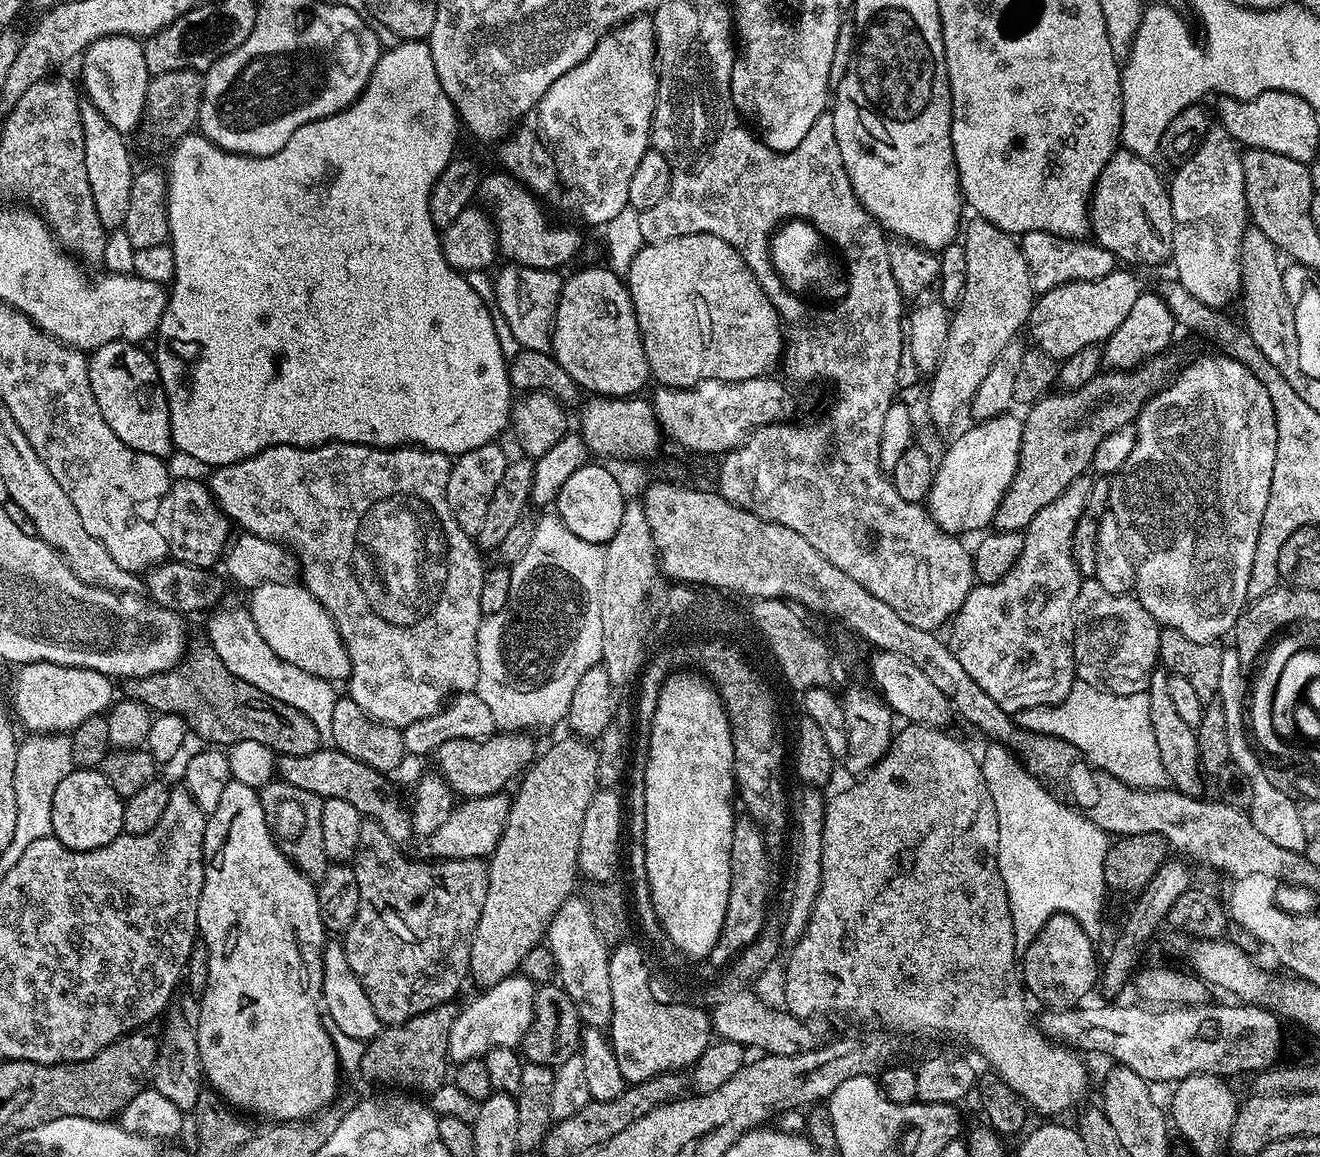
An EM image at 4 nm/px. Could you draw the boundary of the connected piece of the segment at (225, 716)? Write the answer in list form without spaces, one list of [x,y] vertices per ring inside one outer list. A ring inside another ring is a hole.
[[[200,638],[197,644],[195,641],[180,664],[169,672],[125,680],[122,687],[125,697],[142,702],[153,713],[181,716],[195,735],[197,732],[212,746],[257,741],[277,755],[301,756],[316,752],[322,744],[317,727],[306,714],[270,697],[270,694],[262,694],[258,686],[250,686],[250,682],[242,682],[242,678],[230,674],[204,638]]]

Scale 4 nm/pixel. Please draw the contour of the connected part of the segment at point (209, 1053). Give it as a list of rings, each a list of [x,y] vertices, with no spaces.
[[[229,780],[226,790],[222,790],[222,799],[218,806],[207,813],[208,825],[204,835],[204,881],[202,882],[202,898],[198,902],[198,918],[196,927],[199,935],[208,947],[208,985],[203,996],[199,997],[200,1017],[195,1017],[196,1041],[200,1055],[200,1067],[204,1069],[207,1083],[227,1104],[241,1113],[253,1112],[256,1116],[265,1116],[265,1121],[299,1122],[307,1120],[329,1107],[337,1099],[340,1088],[340,1059],[332,1041],[332,1033],[322,1019],[322,958],[326,943],[326,929],[322,922],[322,914],[318,910],[317,885],[302,875],[290,861],[284,857],[282,850],[272,836],[268,813],[262,810],[260,793],[257,789],[243,785],[242,782]]]

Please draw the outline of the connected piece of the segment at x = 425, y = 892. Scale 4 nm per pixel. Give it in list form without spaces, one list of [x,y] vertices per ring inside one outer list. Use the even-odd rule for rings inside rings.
[[[364,818],[360,821],[358,830],[358,850],[354,857],[354,867],[358,878],[358,914],[354,922],[342,934],[342,943],[346,950],[346,962],[350,962],[350,970],[362,982],[370,1002],[374,1006],[374,1014],[378,1014],[381,1025],[391,1026],[400,1025],[415,1015],[425,1014],[427,1011],[434,1010],[435,1007],[442,1006],[448,1001],[455,1001],[456,995],[460,992],[460,987],[464,984],[464,979],[469,979],[470,973],[468,963],[470,962],[470,946],[472,945],[472,935],[478,926],[478,918],[482,914],[482,902],[486,902],[486,890],[488,889],[488,865],[483,859],[437,859],[430,864],[423,864],[420,860],[407,860],[403,856],[401,849],[378,826],[378,822]]]

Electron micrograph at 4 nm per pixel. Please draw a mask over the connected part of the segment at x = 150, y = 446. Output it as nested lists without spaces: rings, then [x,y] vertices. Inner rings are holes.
[[[130,340],[106,342],[88,356],[88,369],[90,370],[90,390],[94,390],[94,398],[98,402],[98,410],[102,410],[102,418],[106,418],[106,426],[110,426],[110,430],[114,430],[114,434],[118,434],[118,438],[126,442],[126,446],[142,454],[161,458],[173,455],[168,395],[160,381],[153,353],[149,349],[147,352],[144,346]]]

